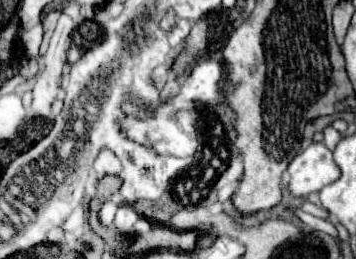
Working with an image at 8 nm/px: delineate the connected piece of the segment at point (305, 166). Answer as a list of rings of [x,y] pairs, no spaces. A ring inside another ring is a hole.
[[[312,142],[306,150],[296,154],[288,164],[288,174],[288,190],[296,198],[306,198],[312,192],[320,192],[326,184],[340,178],[332,152],[322,142]]]

